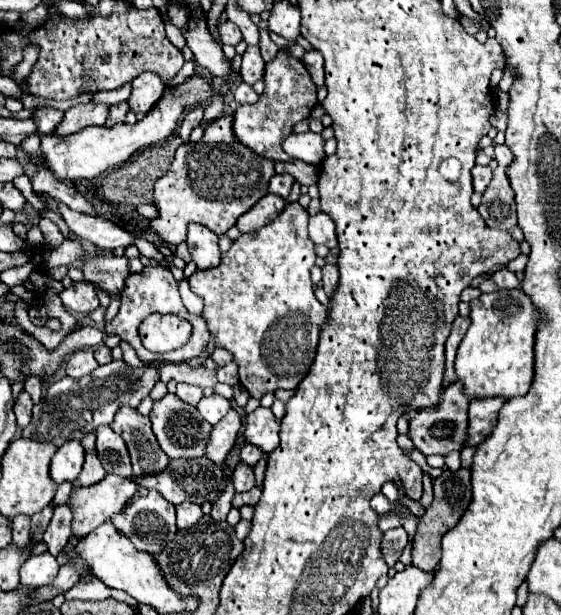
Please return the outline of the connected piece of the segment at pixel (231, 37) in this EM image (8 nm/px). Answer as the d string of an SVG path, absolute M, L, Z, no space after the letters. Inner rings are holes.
M230 20L220 22L218 28L220 28L220 34L222 34L222 42L224 42L224 44L236 46L238 42L242 42L242 32L240 32L240 30L236 28L236 24L232 24Z

